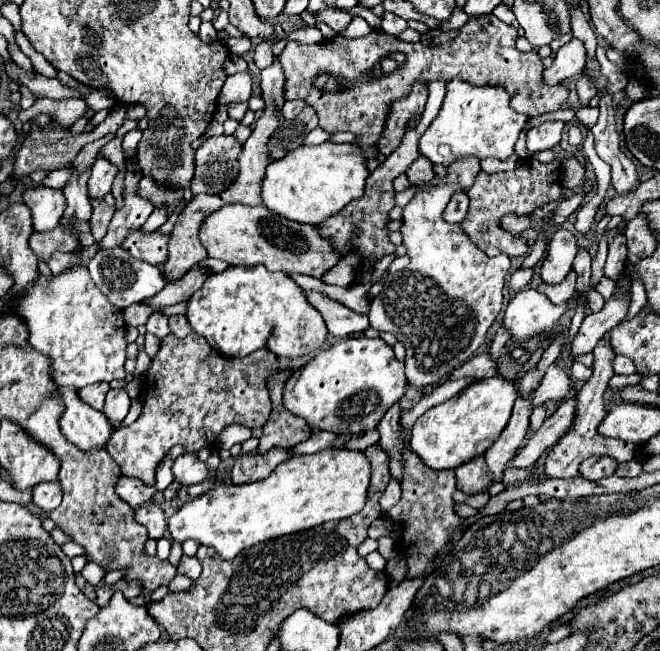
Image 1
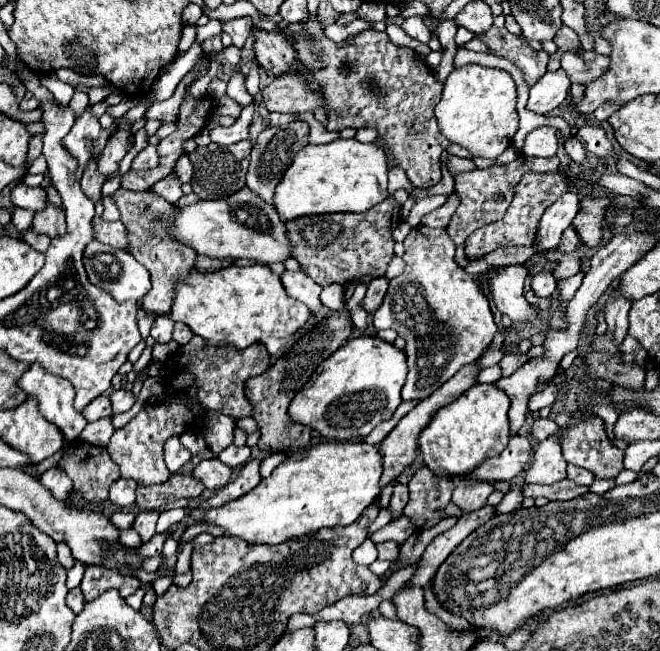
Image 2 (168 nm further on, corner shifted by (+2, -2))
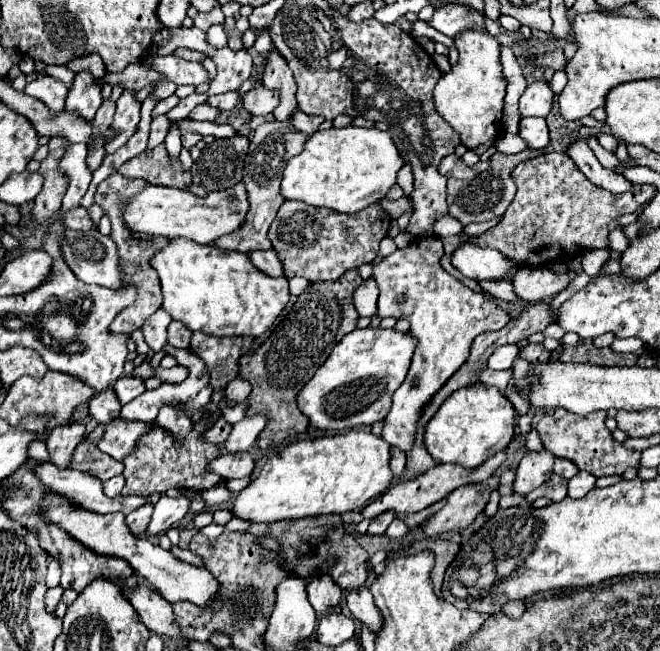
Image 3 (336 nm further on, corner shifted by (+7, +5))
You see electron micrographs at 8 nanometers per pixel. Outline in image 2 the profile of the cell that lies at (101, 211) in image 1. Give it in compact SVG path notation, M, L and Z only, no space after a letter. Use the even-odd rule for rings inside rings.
M91 160L91 164L85 168L79 184L81 184L81 190L85 192L85 196L89 196L93 202L99 202L101 200L101 186L105 180L95 170L95 164L97 164L97 160Z

